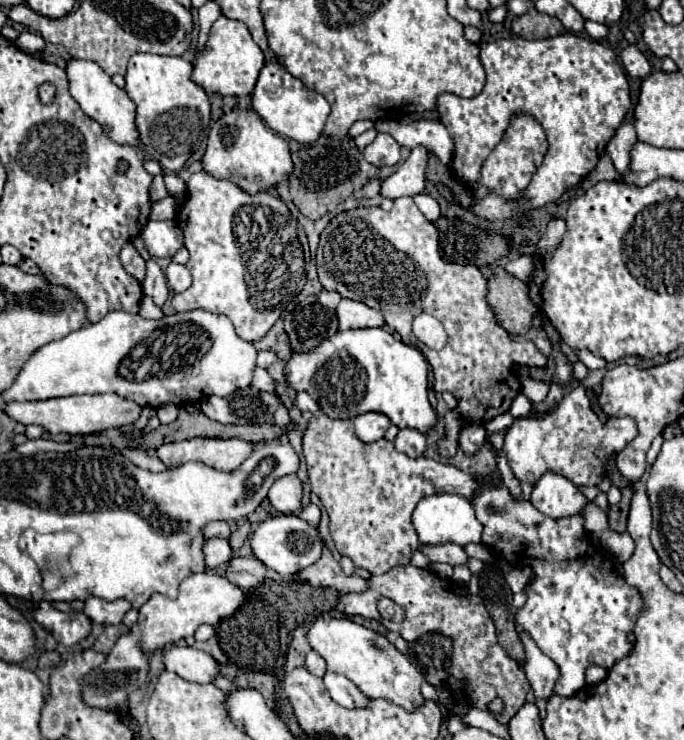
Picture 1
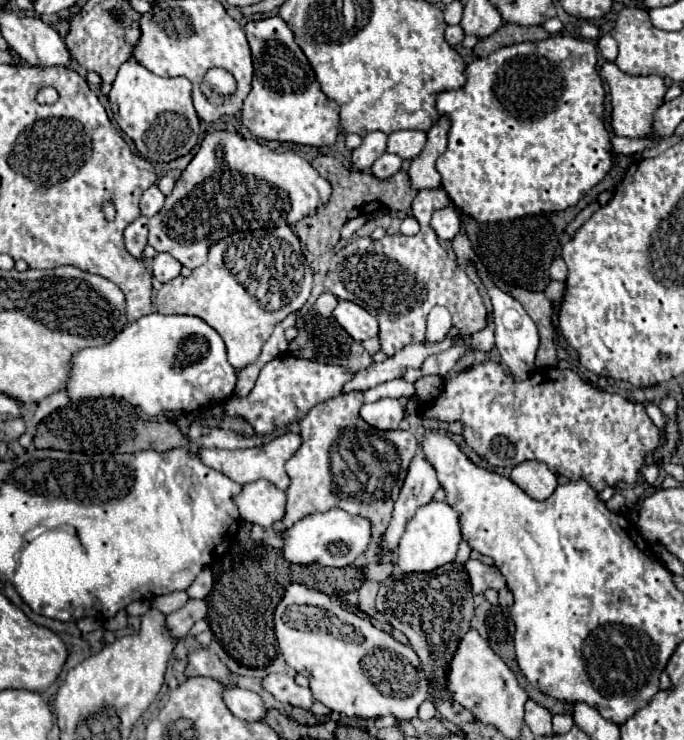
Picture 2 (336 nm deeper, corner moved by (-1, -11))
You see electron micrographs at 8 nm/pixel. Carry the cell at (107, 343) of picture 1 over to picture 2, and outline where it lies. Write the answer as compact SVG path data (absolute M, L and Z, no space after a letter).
M150 313L130 323L104 347L88 347L72 357L72 373L66 391L72 401L86 397L120 397L140 407L148 417L160 415L164 409L200 409L212 401L226 401L236 385L236 371L226 359L222 337L200 317L192 315L162 315Z

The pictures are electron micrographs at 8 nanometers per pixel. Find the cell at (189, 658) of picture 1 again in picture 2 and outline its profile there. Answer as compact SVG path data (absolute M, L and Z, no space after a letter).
M242 687L224 689L224 703L242 721L264 721L266 705L262 703L260 695Z

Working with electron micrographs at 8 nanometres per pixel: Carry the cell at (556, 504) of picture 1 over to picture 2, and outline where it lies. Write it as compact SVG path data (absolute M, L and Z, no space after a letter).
M524 461L520 465L516 465L510 473L510 479L526 493L530 495L532 499L548 499L558 481L556 481L556 475L540 461Z

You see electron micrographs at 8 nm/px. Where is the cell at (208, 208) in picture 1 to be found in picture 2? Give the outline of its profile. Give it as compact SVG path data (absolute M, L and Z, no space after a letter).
M284 227L274 229L260 229L260 231L246 231L234 233L216 245L210 247L208 261L196 269L192 269L190 277L176 277L162 285L156 295L156 309L158 313L180 313L180 315L196 315L204 319L210 327L214 327L226 343L228 361L230 365L240 371L246 365L254 363L262 351L262 345L270 339L274 327L292 311L304 307L310 297L312 289L312 269L302 255L300 239L294 231Z

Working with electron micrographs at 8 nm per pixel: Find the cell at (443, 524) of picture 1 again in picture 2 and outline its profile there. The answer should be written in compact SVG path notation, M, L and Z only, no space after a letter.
M430 501L428 505L420 507L412 521L408 523L400 547L398 547L398 567L402 573L414 573L414 571L434 571L446 563L452 563L456 557L456 549L460 543L460 525L458 525L458 513L448 503L436 503Z

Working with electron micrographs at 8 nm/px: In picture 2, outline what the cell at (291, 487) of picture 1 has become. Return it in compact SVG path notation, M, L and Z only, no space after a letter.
M260 479L254 483L246 483L236 495L234 503L244 521L258 523L264 529L268 529L284 517L286 493L274 487L272 483Z

